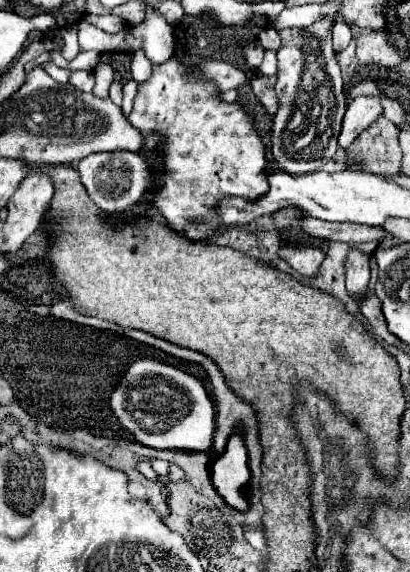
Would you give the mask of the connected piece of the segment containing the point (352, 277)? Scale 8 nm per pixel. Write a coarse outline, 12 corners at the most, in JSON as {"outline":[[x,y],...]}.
{"outline":[[351,247],[345,259],[347,291],[359,299],[371,277],[369,255]]}

